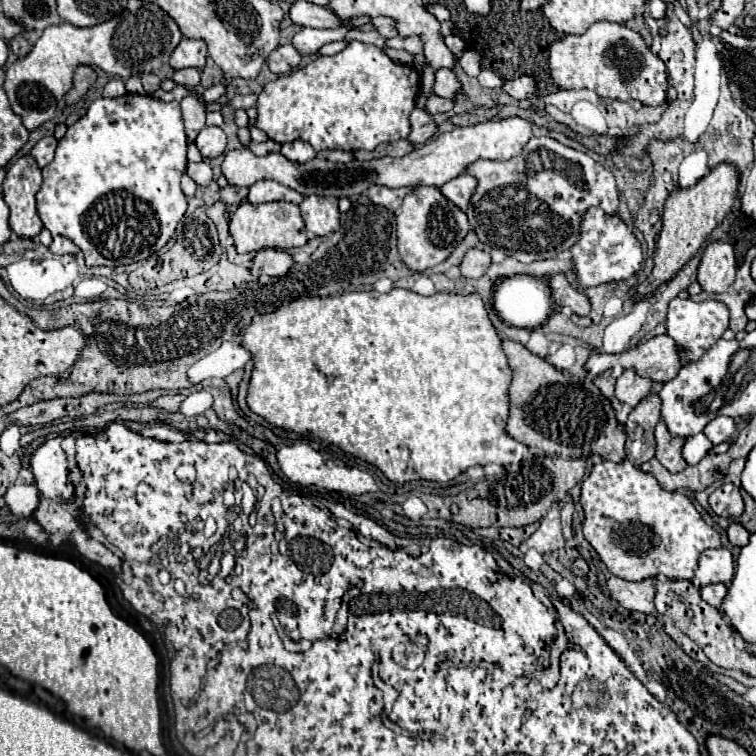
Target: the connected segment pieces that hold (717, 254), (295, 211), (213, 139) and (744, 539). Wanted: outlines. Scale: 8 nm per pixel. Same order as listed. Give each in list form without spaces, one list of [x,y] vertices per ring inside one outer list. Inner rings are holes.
[[[719,240],[703,250],[697,282],[705,292],[719,294],[733,284],[735,270],[737,270],[737,260],[733,246]]]
[[[241,202],[239,208],[229,218],[229,234],[233,236],[235,250],[239,254],[259,252],[265,248],[289,250],[289,248],[305,246],[307,242],[307,232],[305,232],[303,218],[299,214],[299,206],[289,202],[271,202],[271,204]]]
[[[205,126],[197,140],[195,140],[195,146],[199,148],[199,152],[205,156],[205,158],[217,158],[219,154],[225,152],[225,144],[227,144],[227,138],[225,138],[225,132],[217,126]]]
[[[733,522],[733,524],[729,526],[727,534],[729,534],[729,542],[731,542],[733,546],[743,548],[743,546],[749,542],[749,532],[747,532],[739,522]]]

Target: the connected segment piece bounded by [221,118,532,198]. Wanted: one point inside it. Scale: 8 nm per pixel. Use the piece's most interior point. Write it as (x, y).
(437, 161)

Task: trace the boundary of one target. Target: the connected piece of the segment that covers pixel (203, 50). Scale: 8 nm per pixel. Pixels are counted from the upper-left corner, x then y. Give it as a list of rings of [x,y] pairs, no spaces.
[[[183,38],[179,46],[173,50],[169,64],[173,66],[173,70],[181,70],[189,66],[201,70],[205,66],[205,58],[207,58],[207,46],[203,40]]]

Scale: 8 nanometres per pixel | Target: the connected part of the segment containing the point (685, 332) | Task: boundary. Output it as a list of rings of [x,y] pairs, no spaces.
[[[673,298],[667,312],[667,334],[675,340],[681,352],[681,364],[691,364],[701,360],[701,356],[721,338],[721,334],[729,328],[729,308],[719,300],[703,300],[693,302],[691,298],[681,300]]]

